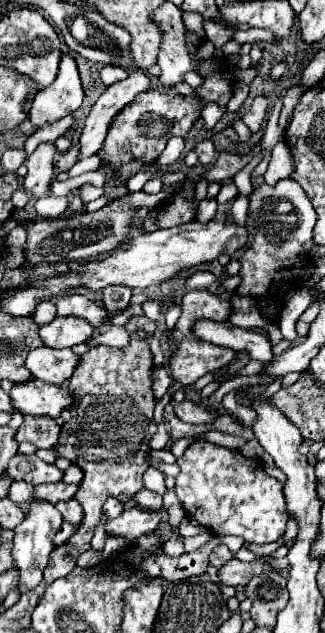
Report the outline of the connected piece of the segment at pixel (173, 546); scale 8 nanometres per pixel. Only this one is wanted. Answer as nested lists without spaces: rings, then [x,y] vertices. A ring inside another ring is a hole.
[[[169,538],[165,544],[163,544],[163,554],[169,554],[169,556],[181,556],[185,552],[183,548],[183,540],[181,538]]]

